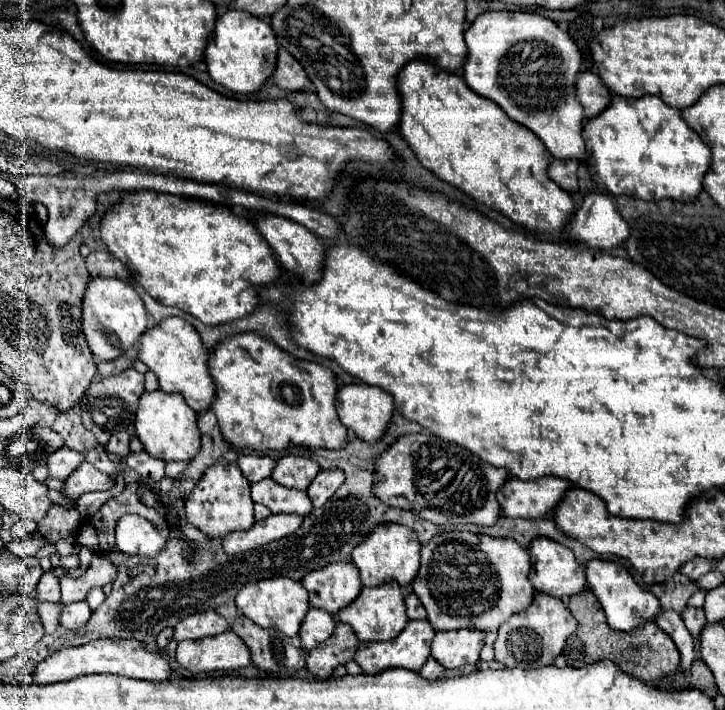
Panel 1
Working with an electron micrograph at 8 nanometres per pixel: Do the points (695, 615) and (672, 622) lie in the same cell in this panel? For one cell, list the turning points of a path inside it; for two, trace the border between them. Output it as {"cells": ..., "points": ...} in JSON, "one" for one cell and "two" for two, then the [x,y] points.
{"cells":"two","points":[[681,614],[682,619],[684,620],[686,627],[688,628],[688,631],[690,631],[695,640]]}

